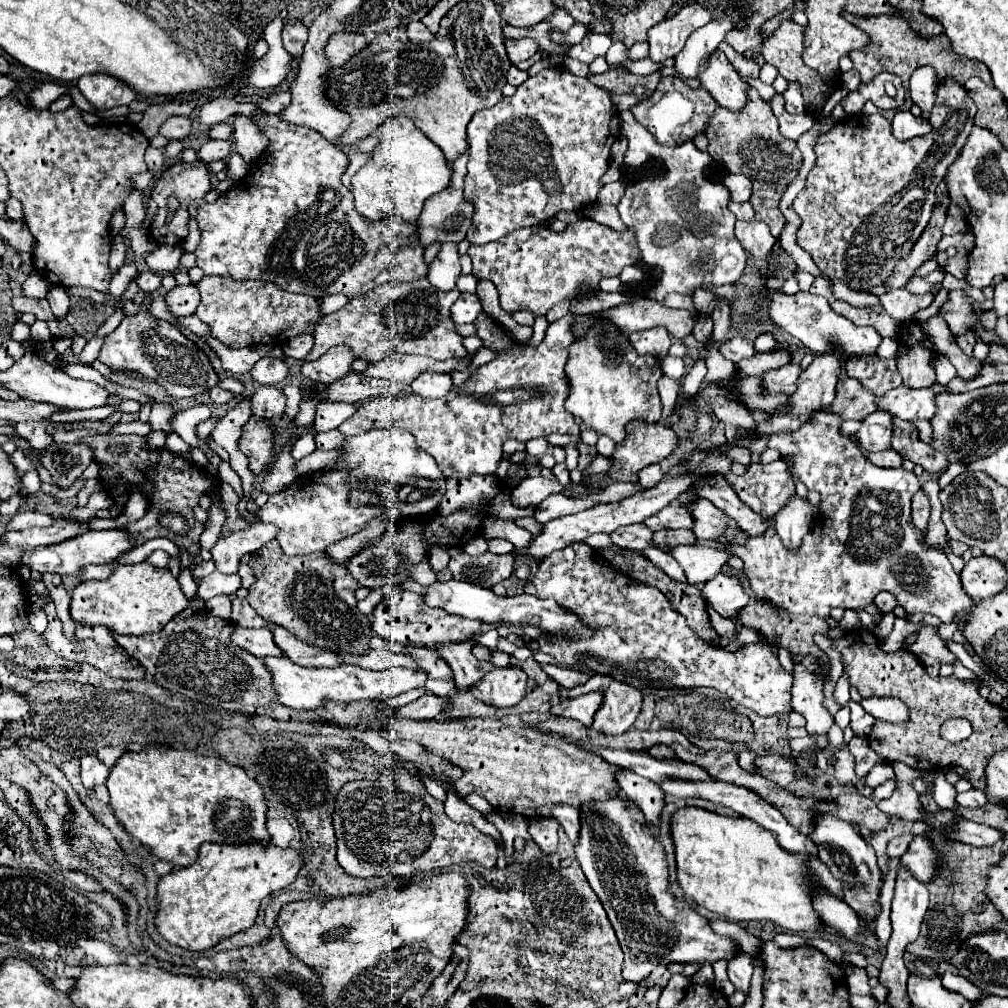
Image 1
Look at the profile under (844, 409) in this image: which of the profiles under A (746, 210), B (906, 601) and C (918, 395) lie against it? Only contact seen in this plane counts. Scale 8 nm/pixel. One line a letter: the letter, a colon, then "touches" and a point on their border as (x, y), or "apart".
A: apart
B: touches (835, 414)
C: touches (875, 403)

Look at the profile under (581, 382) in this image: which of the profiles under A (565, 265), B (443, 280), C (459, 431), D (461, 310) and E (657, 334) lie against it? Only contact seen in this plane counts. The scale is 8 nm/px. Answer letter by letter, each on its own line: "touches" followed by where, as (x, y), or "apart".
A: apart
B: apart
C: touches (568, 379)
D: apart
E: touches (638, 352)

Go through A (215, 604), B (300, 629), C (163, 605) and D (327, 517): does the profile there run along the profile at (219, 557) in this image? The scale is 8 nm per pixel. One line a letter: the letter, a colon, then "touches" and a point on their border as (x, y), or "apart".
A: apart
B: touches (262, 546)
C: apart
D: touches (272, 524)

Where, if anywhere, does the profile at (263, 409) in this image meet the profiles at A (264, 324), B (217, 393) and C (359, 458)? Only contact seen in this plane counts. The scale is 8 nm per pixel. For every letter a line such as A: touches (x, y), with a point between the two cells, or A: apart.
A: apart
B: apart
C: apart

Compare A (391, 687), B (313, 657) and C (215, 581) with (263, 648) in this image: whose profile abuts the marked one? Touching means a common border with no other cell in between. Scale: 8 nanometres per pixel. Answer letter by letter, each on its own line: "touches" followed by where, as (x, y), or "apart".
A: touches (272, 655)
B: touches (275, 643)
C: apart

